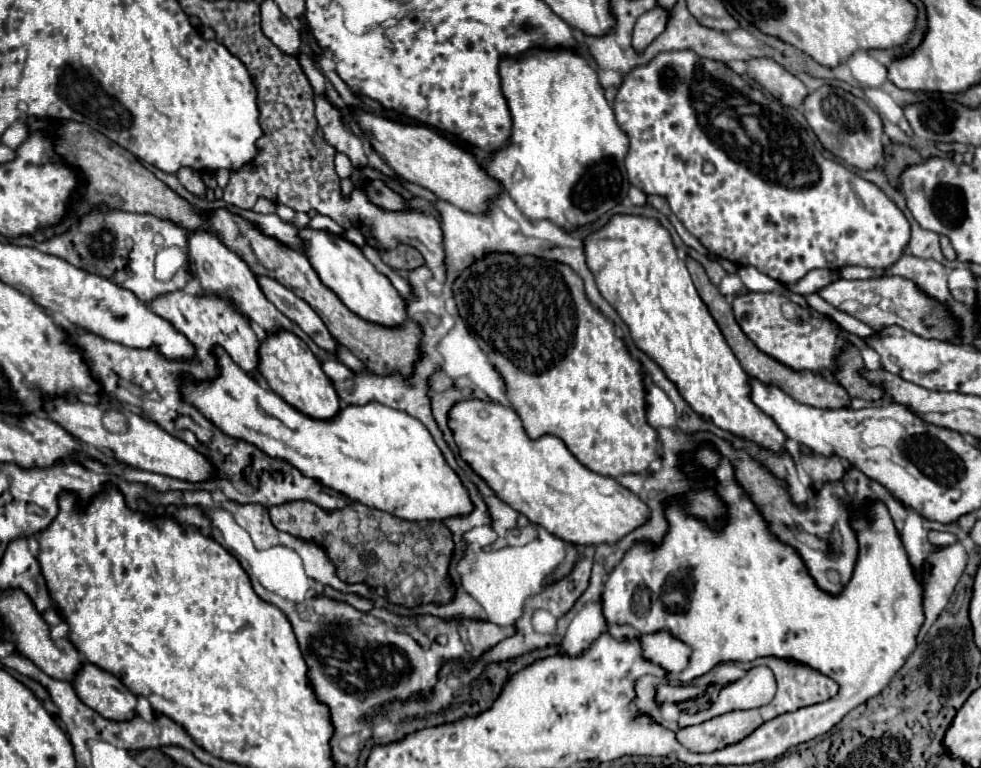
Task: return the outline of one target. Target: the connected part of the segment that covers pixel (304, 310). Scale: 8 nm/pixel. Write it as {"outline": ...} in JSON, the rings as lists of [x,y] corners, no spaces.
{"outline":[[[257,277],[257,283],[263,291],[263,295],[291,321],[295,321],[319,347],[323,347],[325,351],[335,353],[335,339],[331,337],[329,329],[325,327],[325,323],[321,321],[321,317],[303,301],[299,299],[293,291],[289,291],[287,287],[283,287],[281,283],[277,283],[271,277]]]}

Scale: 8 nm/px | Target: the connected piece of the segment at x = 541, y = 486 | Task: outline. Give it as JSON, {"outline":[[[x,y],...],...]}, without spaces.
{"outline":[[[467,399],[455,403],[447,413],[449,429],[453,431],[453,439],[459,447],[459,455],[469,467],[491,487],[491,491],[511,505],[515,511],[525,515],[531,523],[545,527],[555,537],[577,543],[577,545],[601,545],[601,543],[615,543],[641,525],[647,519],[647,505],[629,489],[619,485],[613,477],[605,477],[599,473],[589,471],[583,463],[579,463],[567,445],[555,435],[543,435],[541,439],[531,439],[519,415],[513,407],[483,401],[483,399]]]}

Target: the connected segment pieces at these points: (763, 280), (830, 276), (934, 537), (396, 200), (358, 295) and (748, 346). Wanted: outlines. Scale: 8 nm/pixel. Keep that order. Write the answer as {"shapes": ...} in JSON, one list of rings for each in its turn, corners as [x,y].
{"shapes":[[[[740,266],[738,275],[751,292],[769,292],[781,286],[782,282],[770,278],[751,266]]],[[[814,269],[797,283],[785,286],[793,293],[805,296],[817,292],[837,278],[839,278],[837,272],[834,274],[834,271],[829,269]]],[[[929,531],[929,543],[935,549],[943,549],[947,545],[955,543],[955,535],[953,533],[939,533],[939,531]]],[[[369,181],[367,185],[365,185],[365,191],[367,191],[367,195],[369,195],[369,199],[375,203],[375,205],[379,205],[379,207],[383,207],[383,209],[391,209],[391,211],[401,211],[401,209],[405,209],[405,203],[403,203],[403,197],[401,195],[397,195],[395,191],[391,191],[383,181]]],[[[311,227],[299,229],[299,239],[303,241],[303,253],[307,255],[311,267],[327,285],[353,313],[357,313],[361,319],[385,325],[385,327],[395,327],[403,325],[407,321],[405,313],[405,299],[399,297],[395,287],[389,283],[385,275],[381,275],[363,255],[363,251],[353,245],[351,241],[329,233],[329,231],[317,231]]],[[[687,255],[687,259],[685,259],[685,263],[687,263],[687,269],[689,269],[691,277],[693,277],[693,283],[695,283],[695,287],[697,287],[699,297],[701,297],[703,303],[709,307],[709,313],[711,313],[713,319],[717,321],[717,325],[719,325],[719,329],[721,329],[725,341],[729,343],[731,351],[735,353],[735,357],[739,359],[739,363],[741,363],[741,367],[745,369],[747,375],[757,377],[759,381],[763,381],[763,383],[767,383],[767,385],[775,385],[775,387],[783,389],[787,395],[791,395],[795,401],[799,401],[799,403],[803,403],[803,405],[811,405],[811,407],[819,407],[819,409],[843,409],[843,407],[847,407],[847,401],[851,401],[851,397],[849,397],[847,391],[845,391],[841,385],[837,385],[835,381],[823,379],[823,377],[819,377],[819,375],[813,373],[813,371],[795,371],[795,369],[791,369],[791,367],[779,363],[777,359],[769,357],[769,355],[763,353],[761,349],[757,349],[755,343],[741,331],[739,323],[737,323],[735,317],[733,317],[731,305],[729,305],[727,299],[717,291],[717,287],[709,281],[709,277],[707,277],[705,269],[701,267],[701,263],[697,263],[697,261],[691,259],[689,255]]]]}

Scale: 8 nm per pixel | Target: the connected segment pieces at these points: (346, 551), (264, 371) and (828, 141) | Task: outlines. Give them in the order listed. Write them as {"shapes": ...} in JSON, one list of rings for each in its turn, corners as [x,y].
{"shapes":[[[[311,501],[273,505],[269,507],[269,517],[279,531],[301,539],[315,539],[323,545],[337,565],[337,575],[347,583],[365,581],[371,587],[385,587],[391,603],[413,607],[425,601],[445,603],[453,597],[447,577],[453,539],[441,521],[403,521],[363,503],[349,503],[339,511],[327,513]]],[[[279,329],[275,333],[269,333],[265,341],[259,345],[259,373],[267,381],[269,389],[275,391],[281,399],[285,399],[289,405],[299,409],[301,413],[315,417],[315,419],[329,419],[339,413],[339,395],[333,389],[331,379],[323,373],[319,359],[311,353],[311,349],[295,337],[295,333]]],[[[823,85],[803,99],[803,115],[819,137],[821,145],[835,157],[843,159],[847,165],[853,165],[857,169],[873,169],[877,163],[881,163],[883,121],[865,99],[859,99],[841,87]]]]}

